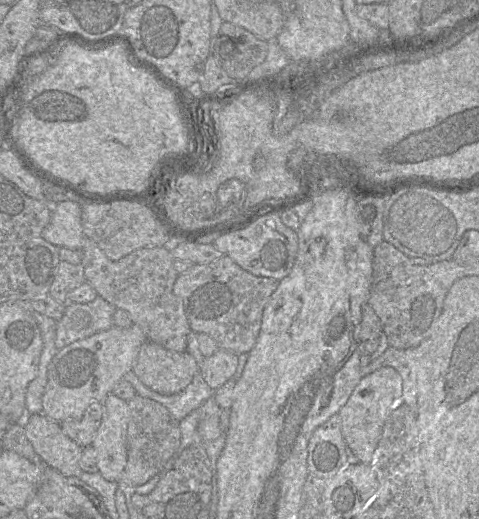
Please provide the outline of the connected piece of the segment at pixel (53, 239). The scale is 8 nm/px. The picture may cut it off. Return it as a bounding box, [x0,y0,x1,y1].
[42,200,85,250]

